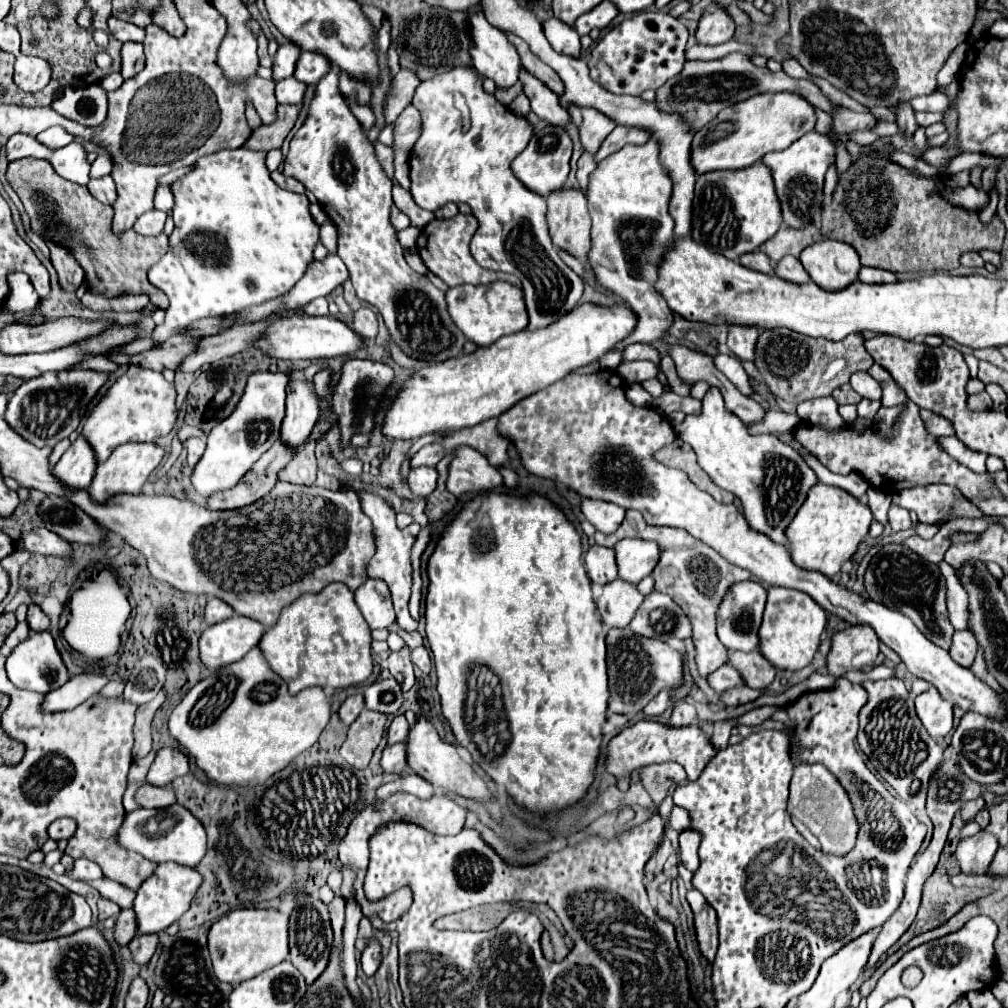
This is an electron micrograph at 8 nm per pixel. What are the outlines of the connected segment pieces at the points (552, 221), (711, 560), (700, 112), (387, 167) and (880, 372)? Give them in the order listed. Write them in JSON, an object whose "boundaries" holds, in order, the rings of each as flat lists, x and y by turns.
{"boundaries":[[[558,189,546,197,552,243,574,257,586,257,590,249,590,211,586,193,580,189]],[[626,511,626,519,620,525,620,529,612,535,596,533,596,543,604,547,614,547,624,537,638,537,638,539,650,539,656,541,660,547,660,561,656,569,652,571,654,577,654,591,670,595,682,611,688,615,692,625,692,641,696,647,696,667,698,673,704,677,712,671,716,671,720,665,728,661,728,649,720,643,716,635,716,609,724,593,738,581,750,579,750,573,728,563,718,551,708,547,706,543,700,543,700,539,688,535,684,529,676,527,652,527,646,525,642,515,638,511]],[[730,53,714,61,686,61,684,69,656,91,656,103,664,111,676,111,684,115,692,131,698,131,710,119,714,119,718,111,732,107,734,103,740,103,758,93,780,93,780,91,792,91,796,95,804,95,812,105,820,107,826,113,832,113,834,109,834,103,828,101,826,95,820,91,820,87,814,85,812,81,794,79,784,71,772,73,768,67,756,67,742,53]],[[380,141,374,143,374,149,376,149,376,157,380,161,380,165,384,167,384,171,392,177,392,171,394,171,394,165,392,165,392,159,394,159,394,153,388,145,382,145]],[[874,363,870,367,870,375,882,385,882,405,890,407,890,405,898,405,898,403,906,401,904,391,900,391,900,387,896,387,896,381,892,379,892,375,888,375,888,371,884,371,884,367]]]}

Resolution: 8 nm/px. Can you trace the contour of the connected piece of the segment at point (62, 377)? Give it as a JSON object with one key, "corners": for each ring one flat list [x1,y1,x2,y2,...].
{"corners":[[84,369,50,371,48,375,40,375,36,379,24,381,12,393,4,419,20,437,30,441,32,445,54,447,60,439,68,437,72,431,78,429,86,405,104,383,106,383,106,373,98,373,98,371,84,371]]}

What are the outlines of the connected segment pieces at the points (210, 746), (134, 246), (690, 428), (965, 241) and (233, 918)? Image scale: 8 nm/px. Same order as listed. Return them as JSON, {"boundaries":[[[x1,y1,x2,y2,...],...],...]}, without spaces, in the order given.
{"boundaries":[[[254,647,244,659,226,665,200,683,196,683,182,703,172,711,168,729,172,737,188,749,198,769,204,771,208,781,228,787,254,787,264,783,276,771,282,771,296,755,312,747,330,719,330,701,320,687,302,689,298,695,290,695,286,683,272,673,258,647]],[[24,157,12,161,8,165,6,179,22,199,26,213,32,219,32,231,46,241,50,239,68,247,74,253,76,261,84,267,90,289,102,289,110,297,122,293,148,293,154,307,168,307,168,297,164,295,164,291,152,287,152,283,148,281,150,267,156,265,164,253,168,253,166,233,155,237,124,233,122,237,116,237,112,233,114,207,100,203,88,191,88,187,60,179,60,175,56,175,56,171,52,171,52,165,44,159]],[[718,387,708,389,702,399,700,415,688,415,678,433,678,437,694,449,700,467,712,477,712,481,742,501,750,527,768,535,772,541,786,545,784,529,804,503,808,489,818,483,818,477,808,463,790,445,780,443,776,437,752,435,748,425,726,409]],[[870,145,868,155,860,155,856,161,850,163,848,171,840,173,836,191,832,195,832,203,826,205,822,211,822,233,828,239,836,239,852,245,860,255,860,261,864,267,888,269,894,273,954,271,960,265,958,259,964,251,992,249,1000,253,1006,227,996,213,988,225,982,223,978,211,952,205,950,201,946,201,936,193,934,179,916,179,916,175,910,169,898,163,892,163,890,161,892,155,894,155,894,149,878,151,874,149,874,145]],[[234,909,208,931,212,967,222,983,238,985,288,957,288,917,276,909]]]}

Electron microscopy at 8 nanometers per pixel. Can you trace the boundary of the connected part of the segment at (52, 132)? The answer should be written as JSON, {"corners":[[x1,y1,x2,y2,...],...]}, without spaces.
{"corners":[[50,127,50,129,42,131,40,135,36,135,36,139,38,139,42,145,50,147,50,149,62,149,62,147,66,147,68,143,74,141,74,135,68,135,62,127]]}

